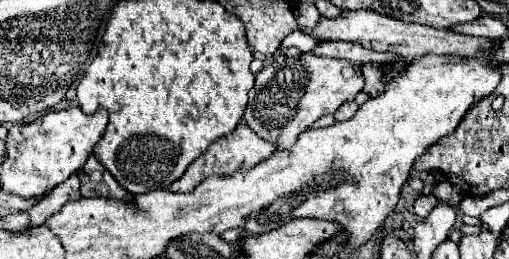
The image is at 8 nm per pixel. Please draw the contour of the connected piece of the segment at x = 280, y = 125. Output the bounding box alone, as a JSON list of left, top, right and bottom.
[244,53,364,151]

